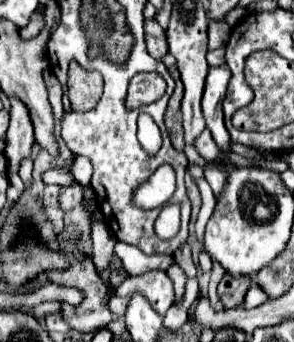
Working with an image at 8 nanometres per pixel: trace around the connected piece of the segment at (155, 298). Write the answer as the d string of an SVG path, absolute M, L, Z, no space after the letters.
M148 271L140 277L128 277L120 287L116 288L116 295L120 297L132 293L142 293L152 305L152 309L162 317L174 303L174 287L164 271Z

